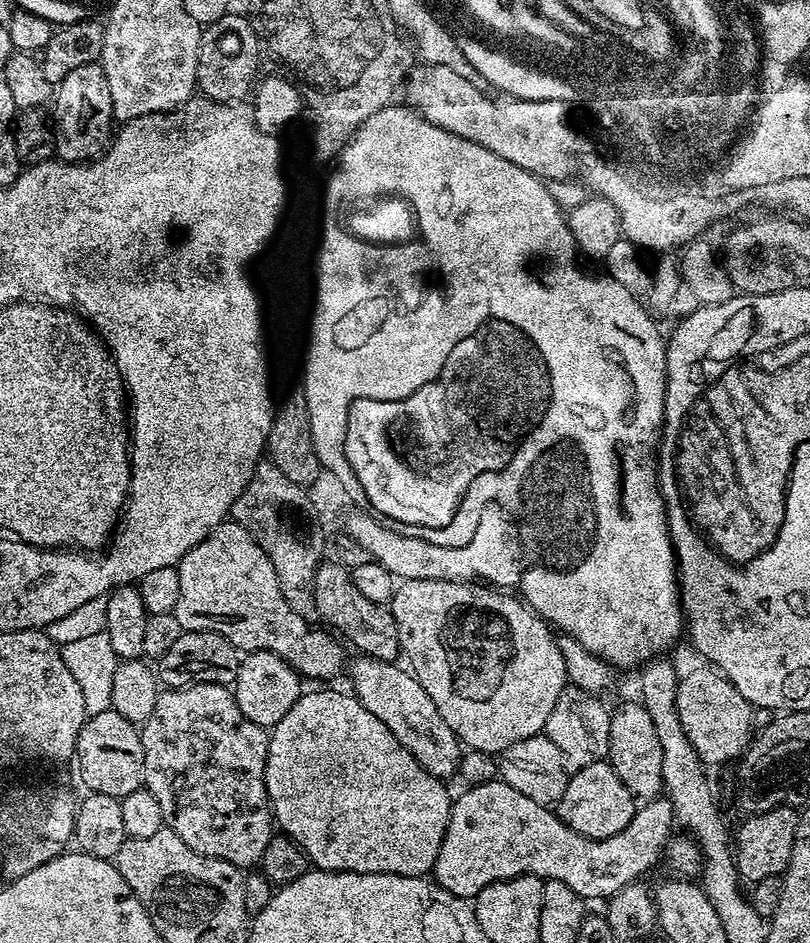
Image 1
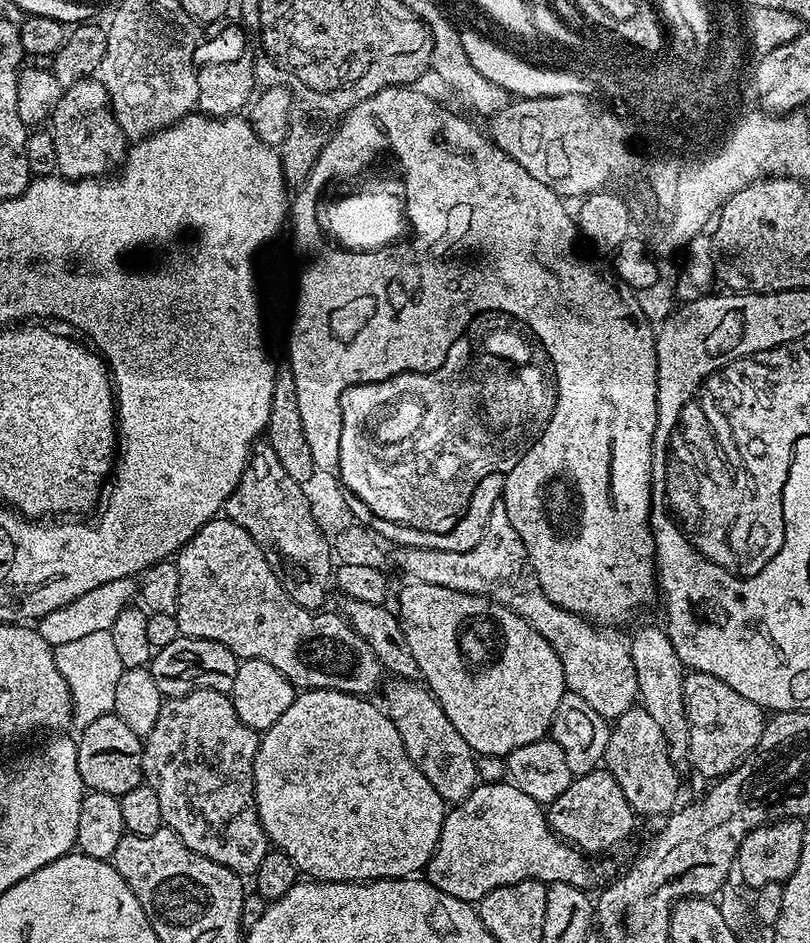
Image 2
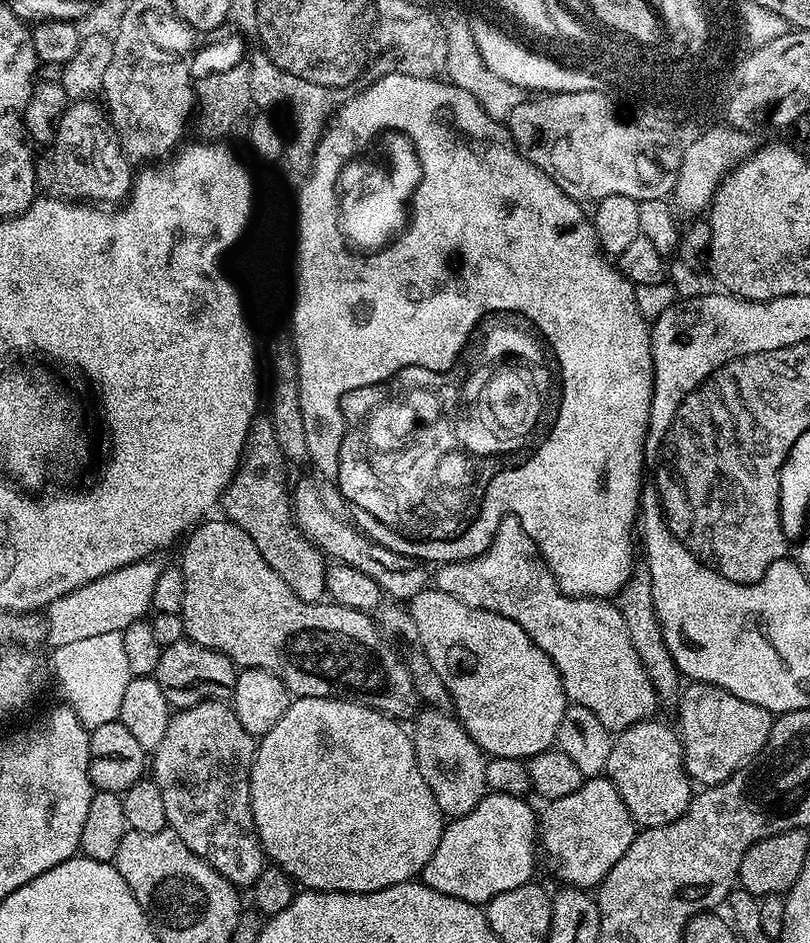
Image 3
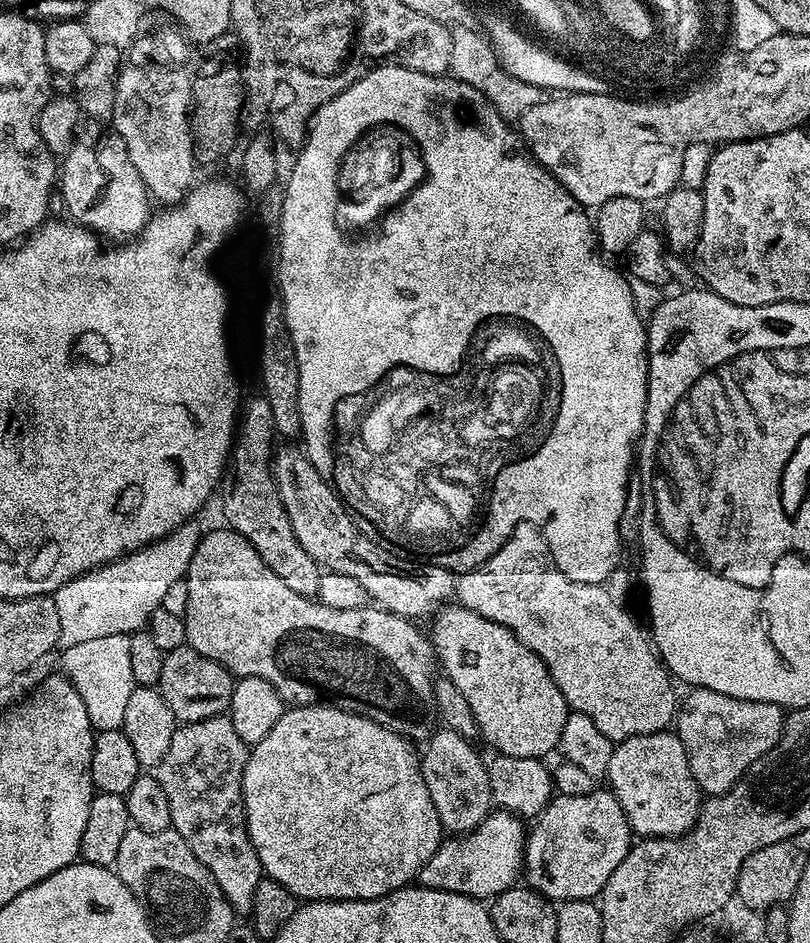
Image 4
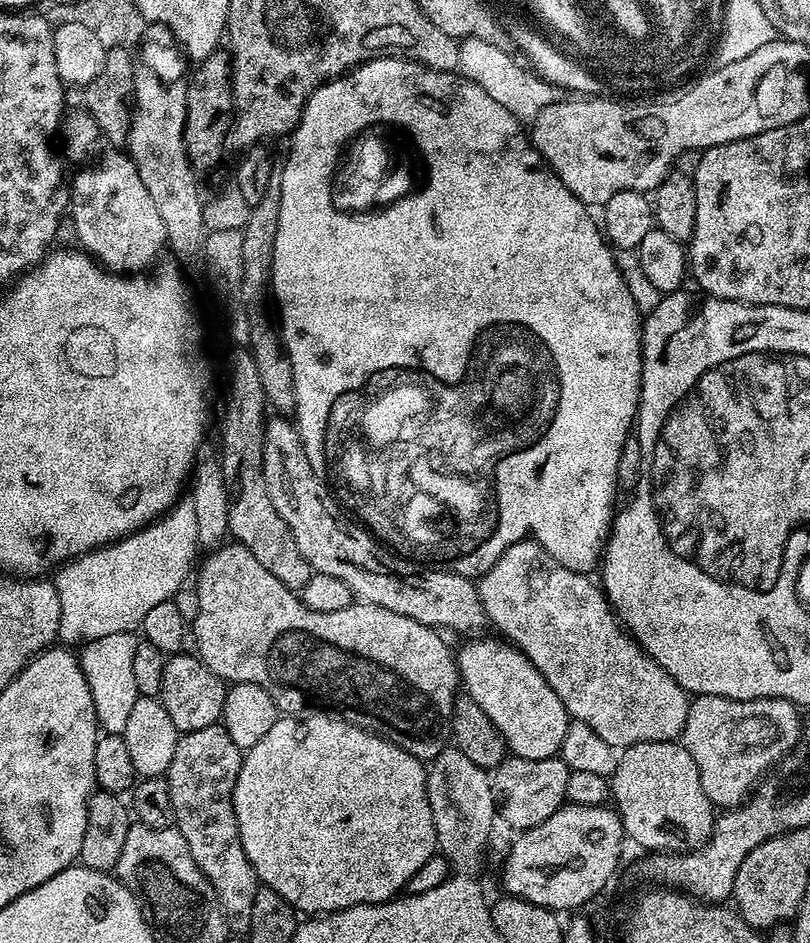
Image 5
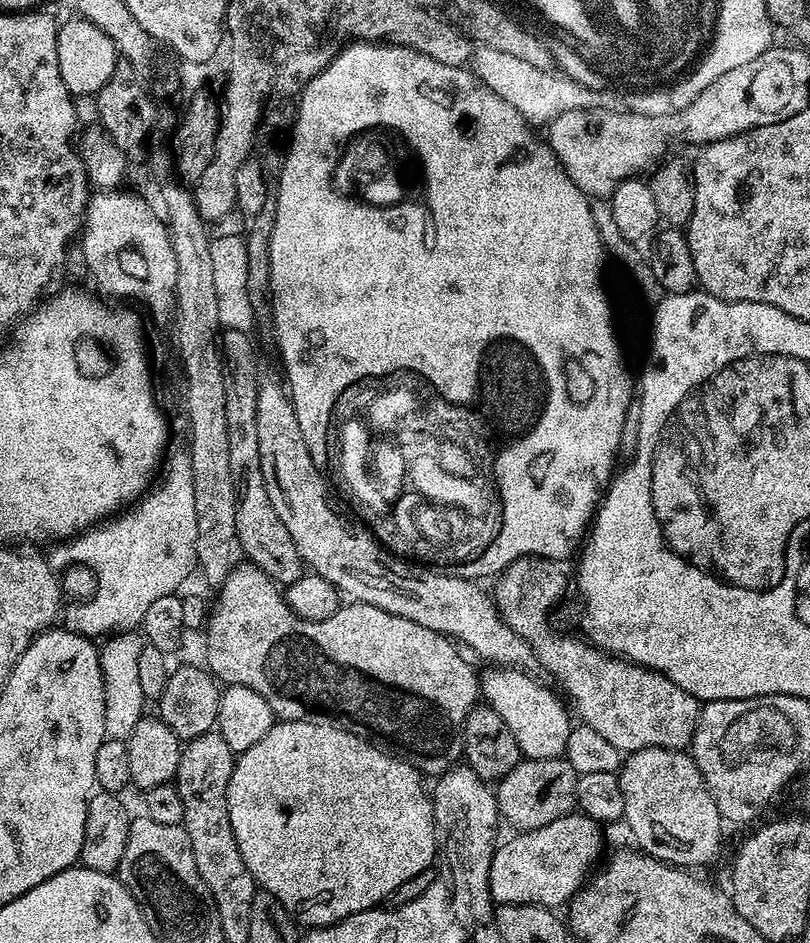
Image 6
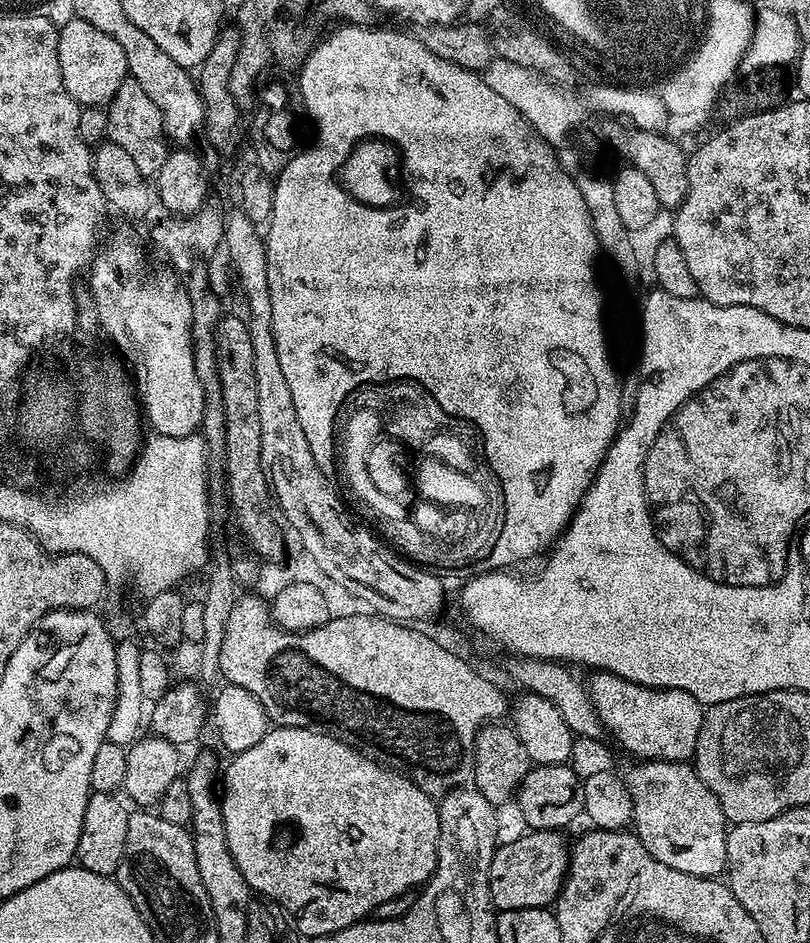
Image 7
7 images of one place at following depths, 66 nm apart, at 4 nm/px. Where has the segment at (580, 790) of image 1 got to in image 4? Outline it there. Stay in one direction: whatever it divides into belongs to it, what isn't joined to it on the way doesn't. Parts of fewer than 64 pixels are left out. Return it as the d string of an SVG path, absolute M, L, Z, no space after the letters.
M593 790L586 794L574 794L573 796L553 795L551 802L544 807L543 812L535 817L533 824L536 825L530 828L524 841L522 876L527 887L553 902L595 901L606 886L606 882L610 882L610 874L618 870L618 862L626 858L626 854L634 843L632 827L628 825L626 814L611 790L604 790L604 792Z

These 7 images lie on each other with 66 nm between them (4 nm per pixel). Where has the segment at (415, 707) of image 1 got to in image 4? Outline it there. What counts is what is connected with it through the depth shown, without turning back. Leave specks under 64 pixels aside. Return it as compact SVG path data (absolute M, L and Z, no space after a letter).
M447 730L433 731L422 748L420 769L422 778L434 798L434 810L445 820L469 820L469 825L481 824L493 811L490 778L485 757L476 753L475 743Z

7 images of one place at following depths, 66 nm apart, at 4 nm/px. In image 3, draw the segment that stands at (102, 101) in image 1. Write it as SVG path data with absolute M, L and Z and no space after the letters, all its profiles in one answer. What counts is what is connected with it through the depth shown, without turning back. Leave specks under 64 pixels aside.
M92 98L71 101L66 111L60 116L60 125L56 128L54 141L54 155L58 161L58 176L62 184L64 180L65 186L68 187L69 193L67 192L67 195L69 197L79 198L84 202L108 202L104 200L124 202L127 201L134 185L133 165L124 152L118 130L112 124L112 117L101 105L99 108L95 104L96 102Z

